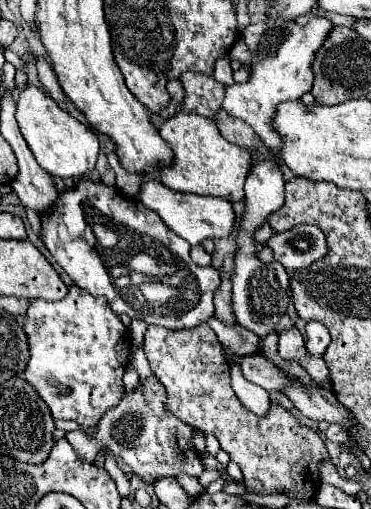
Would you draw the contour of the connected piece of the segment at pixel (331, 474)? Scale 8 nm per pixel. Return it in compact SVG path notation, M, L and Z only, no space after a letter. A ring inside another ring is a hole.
M324 461L324 465L320 467L320 481L322 481L322 483L336 485L336 487L342 487L342 483L344 483L344 479L338 477L336 467L334 467L330 461Z

